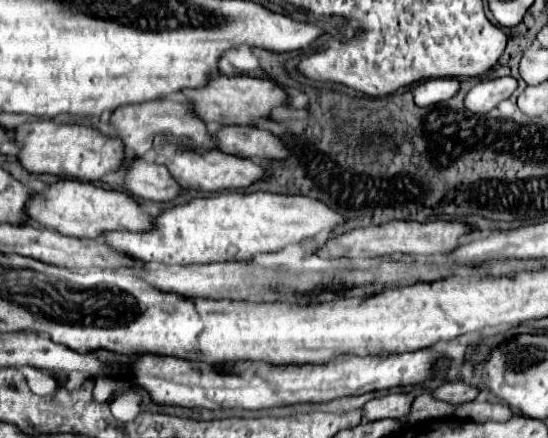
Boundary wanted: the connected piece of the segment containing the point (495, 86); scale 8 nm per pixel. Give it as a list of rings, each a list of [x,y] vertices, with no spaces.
[[[499,77],[477,83],[465,97],[465,107],[471,113],[489,113],[501,101],[509,99],[517,89],[517,79],[513,77]]]

